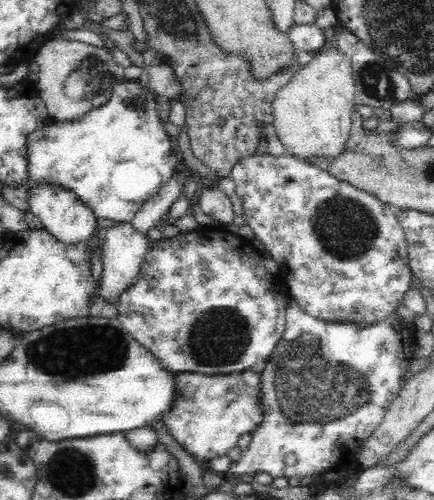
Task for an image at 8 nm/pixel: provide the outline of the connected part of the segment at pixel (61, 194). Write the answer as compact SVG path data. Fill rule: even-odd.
M46 184L33 188L31 198L29 198L29 208L33 212L33 216L37 216L41 220L42 230L63 245L88 244L93 235L101 231L97 225L95 213L77 200L75 195L59 188Z

